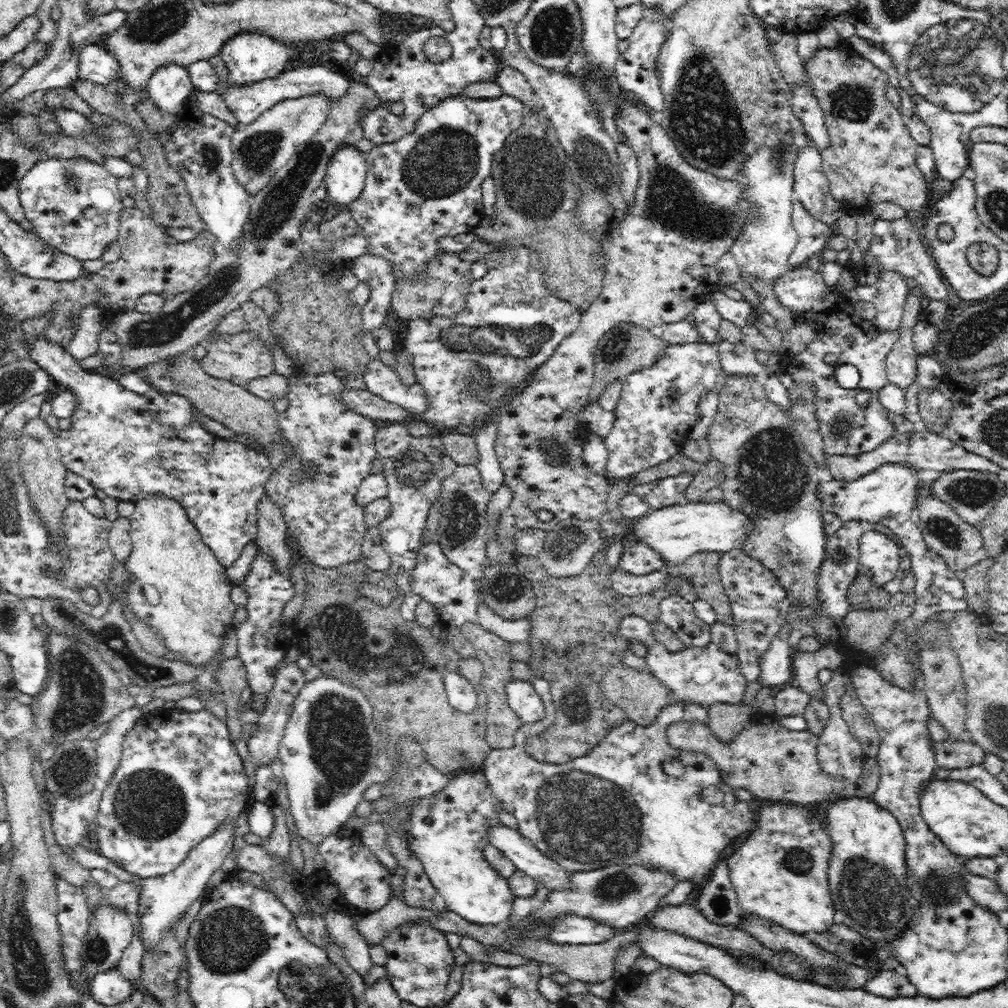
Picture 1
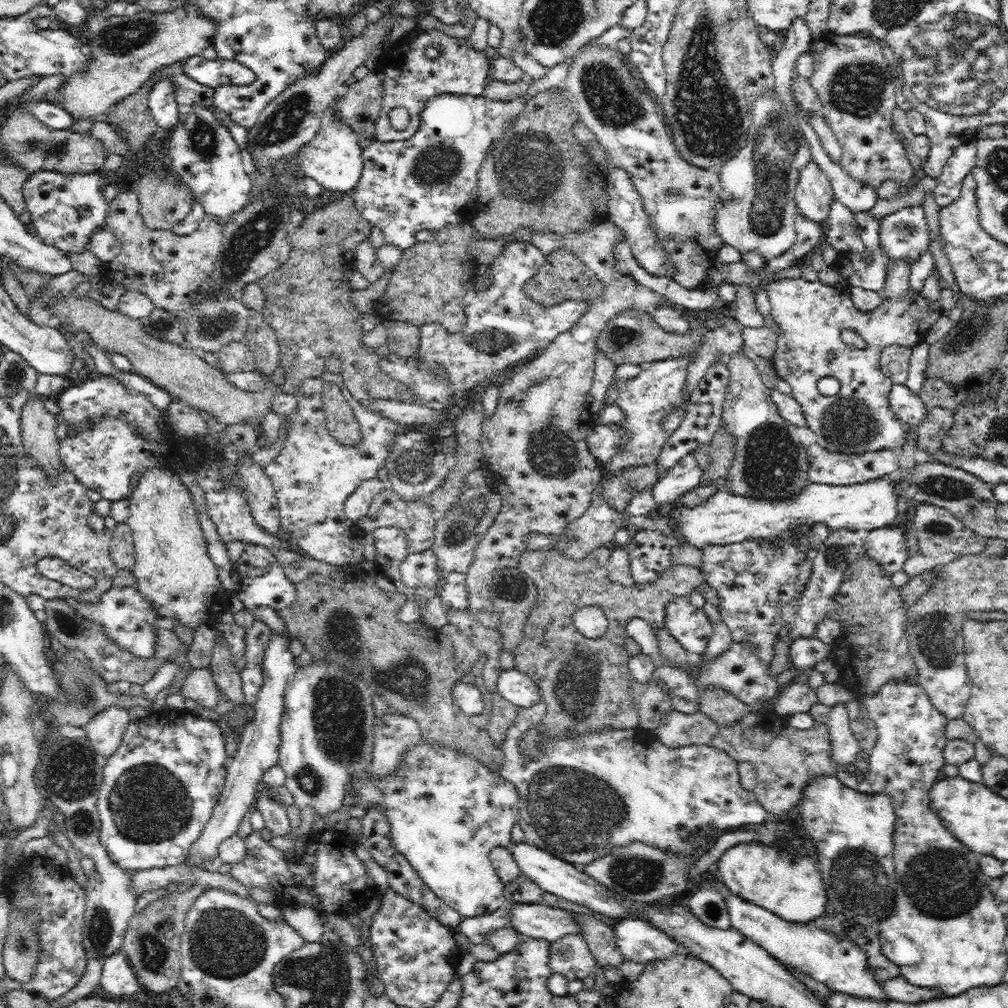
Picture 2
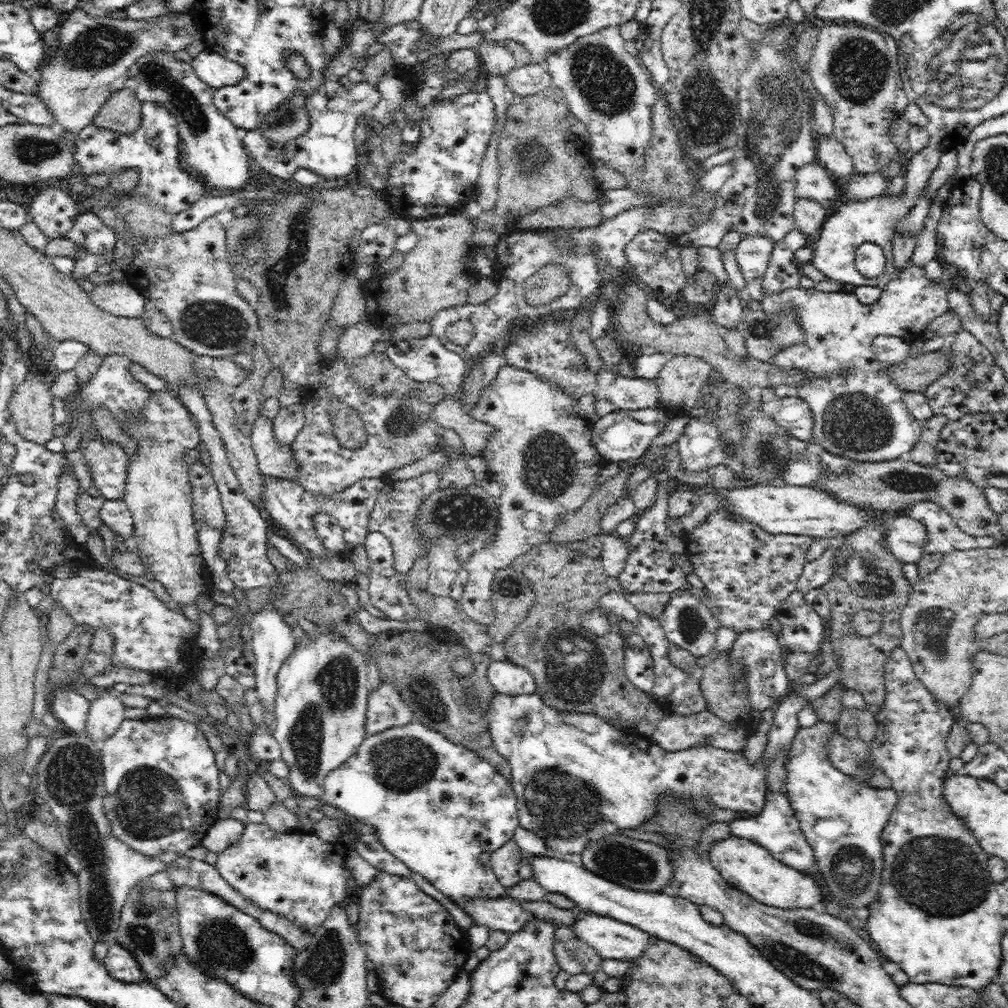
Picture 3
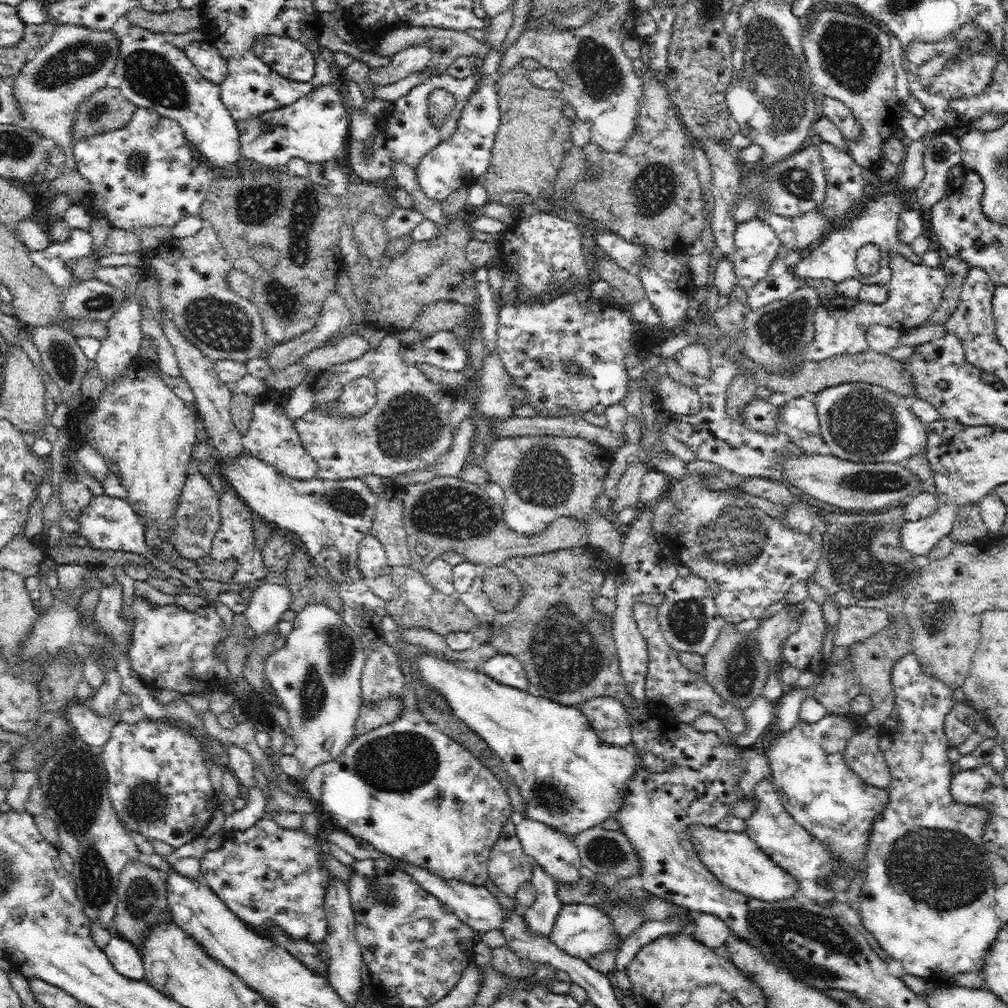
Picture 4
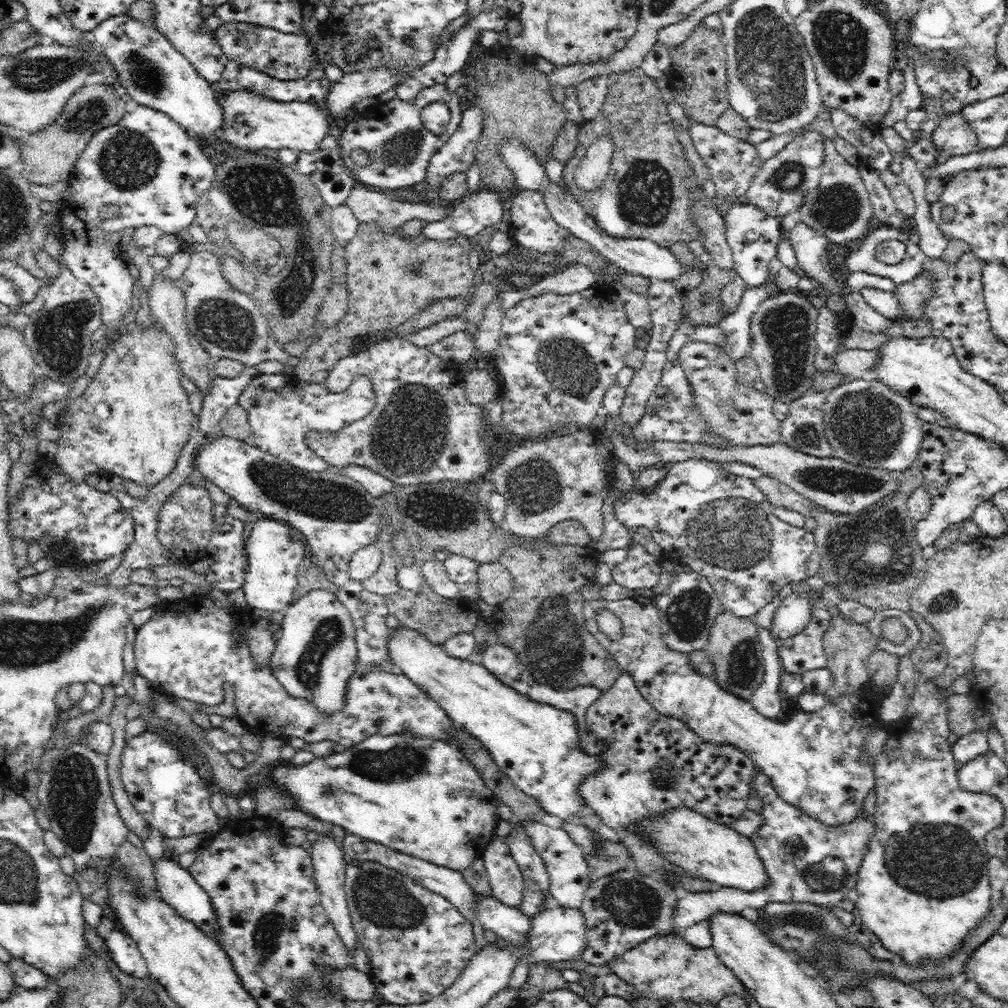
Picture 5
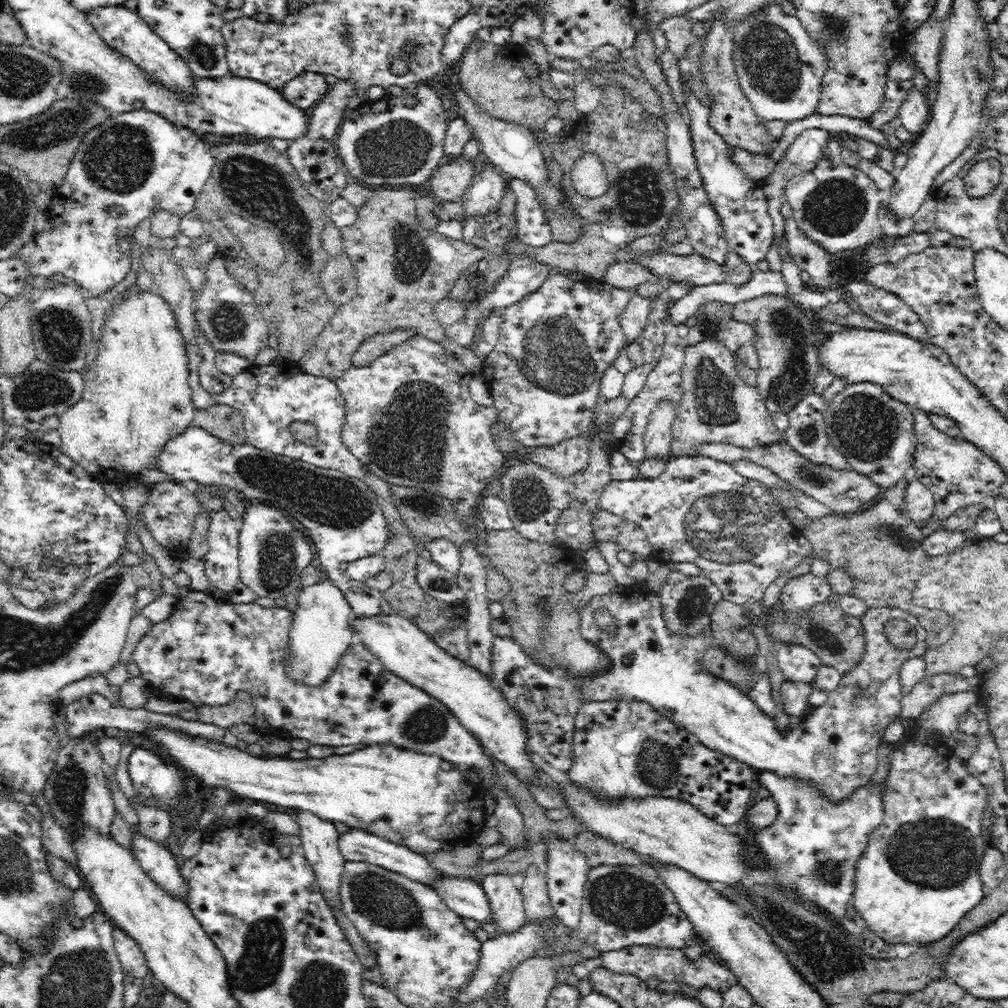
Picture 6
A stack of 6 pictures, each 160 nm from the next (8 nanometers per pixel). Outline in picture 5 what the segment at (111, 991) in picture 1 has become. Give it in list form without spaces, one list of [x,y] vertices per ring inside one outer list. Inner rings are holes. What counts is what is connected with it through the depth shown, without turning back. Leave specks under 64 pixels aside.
[[[117,927],[108,935],[106,944],[109,956],[123,972],[139,979],[149,976],[144,957],[137,947],[136,941],[129,934]]]

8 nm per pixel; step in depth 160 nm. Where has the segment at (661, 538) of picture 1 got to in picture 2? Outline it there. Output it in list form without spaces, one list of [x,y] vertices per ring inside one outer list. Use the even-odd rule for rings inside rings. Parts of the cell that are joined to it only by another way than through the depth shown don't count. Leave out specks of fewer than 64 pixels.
[[[890,472],[882,475],[880,478],[867,480],[862,484],[834,486],[828,484],[818,484],[808,482],[807,485],[800,490],[800,494],[792,496],[792,498],[780,498],[778,500],[764,500],[763,498],[750,498],[742,494],[732,494],[726,488],[719,488],[706,502],[690,508],[675,508],[671,513],[673,528],[678,534],[683,536],[685,542],[689,542],[696,548],[704,548],[710,544],[734,544],[734,542],[742,542],[743,540],[754,540],[754,538],[763,538],[770,540],[778,538],[778,536],[793,531],[804,526],[812,526],[816,523],[822,523],[828,526],[830,532],[838,529],[848,529],[857,531],[862,528],[866,530],[874,530],[891,526],[894,522],[902,523],[901,516],[897,512],[898,495],[896,495],[895,475]]]

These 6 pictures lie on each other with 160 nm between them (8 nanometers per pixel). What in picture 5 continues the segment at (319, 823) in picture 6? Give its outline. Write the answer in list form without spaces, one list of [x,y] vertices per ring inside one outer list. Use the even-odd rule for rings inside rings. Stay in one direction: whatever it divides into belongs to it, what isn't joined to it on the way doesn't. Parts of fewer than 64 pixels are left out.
[[[320,835],[320,838],[312,843],[312,852],[310,852],[313,861],[313,874],[315,877],[315,884],[319,893],[319,900],[325,909],[326,915],[334,929],[338,932],[339,937],[342,939],[346,950],[350,957],[352,952],[356,950],[358,944],[358,935],[354,931],[351,915],[348,909],[345,896],[345,870],[348,860],[345,853],[340,848],[340,843],[329,835]]]

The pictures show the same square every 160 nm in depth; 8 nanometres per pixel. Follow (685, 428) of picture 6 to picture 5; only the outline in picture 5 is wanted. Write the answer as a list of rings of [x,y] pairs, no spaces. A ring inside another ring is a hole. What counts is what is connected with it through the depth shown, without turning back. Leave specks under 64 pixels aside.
[[[687,340],[679,350],[678,360],[692,388],[696,408],[713,434],[732,446],[774,445],[782,440],[781,422],[773,414],[772,396],[740,383],[736,379],[735,361],[722,346]]]

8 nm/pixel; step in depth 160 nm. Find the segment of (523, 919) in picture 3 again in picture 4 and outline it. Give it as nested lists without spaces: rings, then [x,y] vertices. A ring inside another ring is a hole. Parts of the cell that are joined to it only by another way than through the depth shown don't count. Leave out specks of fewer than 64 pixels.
[[[398,862],[398,868],[402,868],[414,881],[422,886],[429,894],[436,896],[444,904],[448,905],[454,915],[466,924],[476,934],[497,930],[502,927],[507,916],[507,910],[503,908],[498,900],[485,888],[485,886],[475,886],[458,880],[448,880],[432,873],[424,867],[413,866],[408,863]]]

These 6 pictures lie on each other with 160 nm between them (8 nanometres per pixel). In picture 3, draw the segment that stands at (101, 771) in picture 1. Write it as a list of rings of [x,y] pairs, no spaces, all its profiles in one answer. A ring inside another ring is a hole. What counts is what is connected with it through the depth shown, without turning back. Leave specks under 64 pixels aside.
[[[105,688],[100,700],[90,703],[85,732],[97,743],[108,740],[125,719],[124,709],[124,703],[118,699],[116,692]]]

